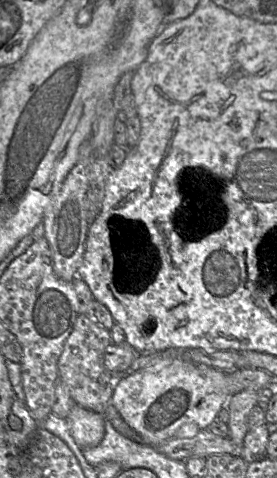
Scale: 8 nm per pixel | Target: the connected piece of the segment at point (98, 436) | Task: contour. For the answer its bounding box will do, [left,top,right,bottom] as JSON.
[66,405,105,450]

